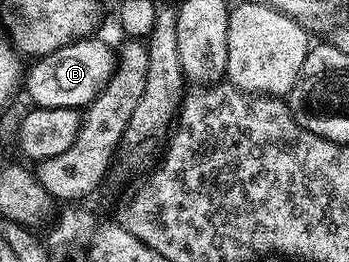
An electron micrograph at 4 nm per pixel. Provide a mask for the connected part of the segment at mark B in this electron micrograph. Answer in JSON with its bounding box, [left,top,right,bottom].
[23,36,118,108]

